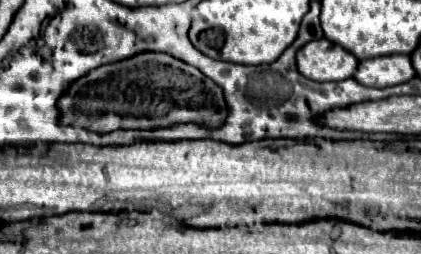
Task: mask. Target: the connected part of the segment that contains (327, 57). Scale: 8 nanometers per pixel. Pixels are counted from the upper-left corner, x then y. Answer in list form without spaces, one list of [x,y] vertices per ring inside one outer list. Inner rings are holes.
[[[320,39],[306,43],[296,55],[300,73],[312,81],[342,81],[352,77],[358,67],[358,59],[344,47]]]

